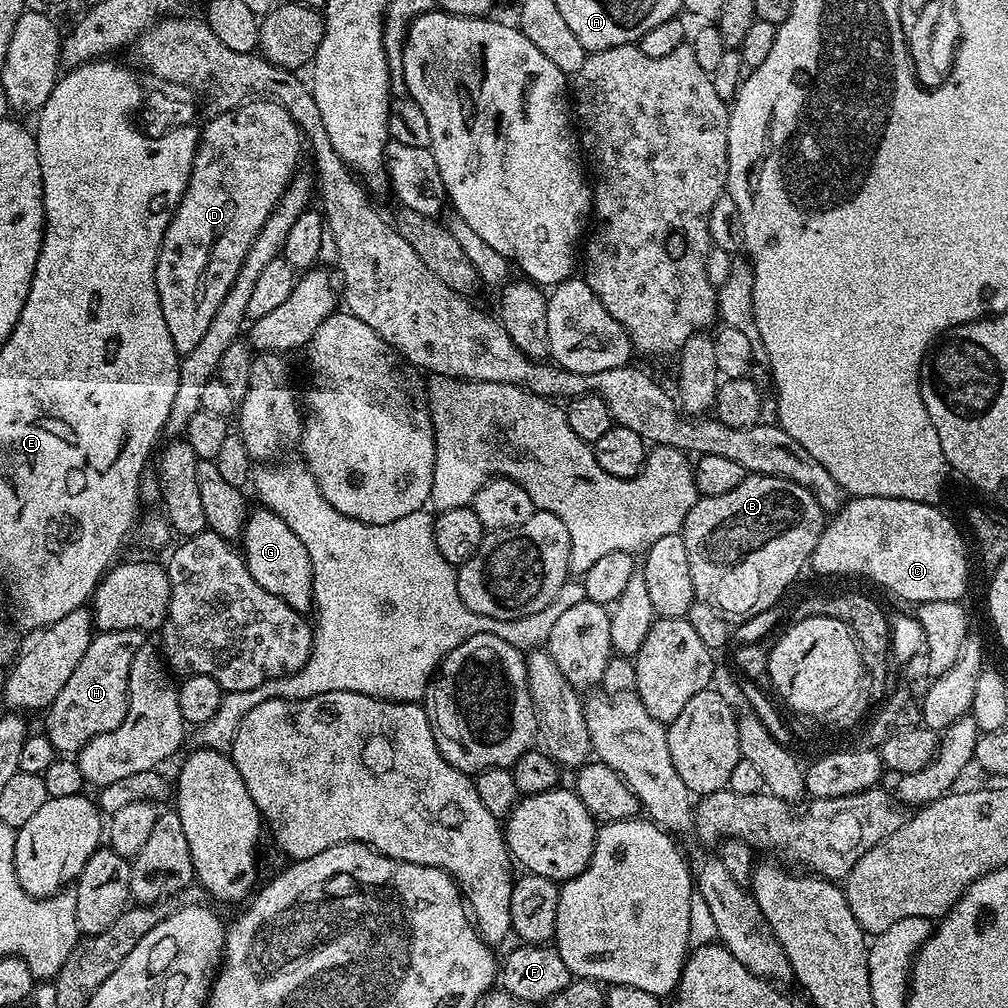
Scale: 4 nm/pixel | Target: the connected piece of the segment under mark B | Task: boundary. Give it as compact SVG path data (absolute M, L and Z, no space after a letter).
M748 474L727 494L700 496L690 514L686 514L682 529L697 600L713 604L729 618L760 616L770 611L795 582L796 575L811 561L825 523L826 513L818 506L810 490L798 486L798 482L777 476Z

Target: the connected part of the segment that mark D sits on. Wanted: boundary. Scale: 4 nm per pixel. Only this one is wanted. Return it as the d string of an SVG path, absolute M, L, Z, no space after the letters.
M253 98L232 112L221 112L213 115L211 119L212 121L200 132L200 145L196 148L196 157L192 163L192 173L188 179L184 197L180 199L180 204L176 208L175 214L172 215L172 221L169 222L166 234L162 238L162 246L156 263L156 285L162 306L162 318L166 318L166 330L170 330L170 338L174 342L177 353L180 354L194 350L194 346L198 346L198 342L202 342L202 336L209 329L210 322L214 322L214 314L218 314L218 306L222 306L222 298L226 298L226 292L232 288L234 278L238 278L238 270L242 266L258 230L262 230L266 218L270 218L270 214L276 203L282 198L286 186L296 175L298 171L296 163L300 160L300 144L302 148L300 125L293 122L290 114L277 100Z

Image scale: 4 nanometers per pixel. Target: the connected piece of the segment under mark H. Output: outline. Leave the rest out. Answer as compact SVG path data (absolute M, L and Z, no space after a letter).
M138 628L130 630L97 631L82 662L70 674L66 686L58 693L58 698L46 709L43 731L56 747L57 753L76 754L92 738L114 730L127 716L128 687L130 686L130 662L134 654L146 642L145 633Z

